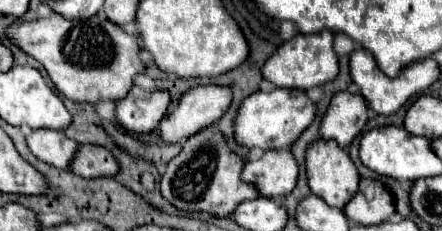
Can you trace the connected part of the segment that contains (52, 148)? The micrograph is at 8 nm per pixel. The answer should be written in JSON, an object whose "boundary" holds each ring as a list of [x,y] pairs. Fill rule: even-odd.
{"boundary":[[[34,130],[28,136],[28,146],[36,158],[56,168],[70,168],[70,162],[78,150],[78,142],[66,138],[64,132],[56,130]]]}

